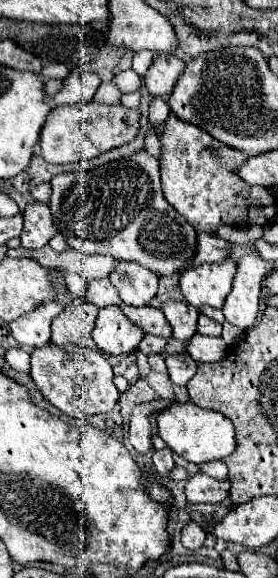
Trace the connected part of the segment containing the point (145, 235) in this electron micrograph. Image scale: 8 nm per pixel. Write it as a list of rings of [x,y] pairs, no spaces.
[[[146,151],[90,171],[56,175],[50,209],[68,247],[84,255],[112,255],[150,267],[158,275],[172,275],[190,267],[188,259],[196,251],[196,229],[164,199],[160,163]]]

